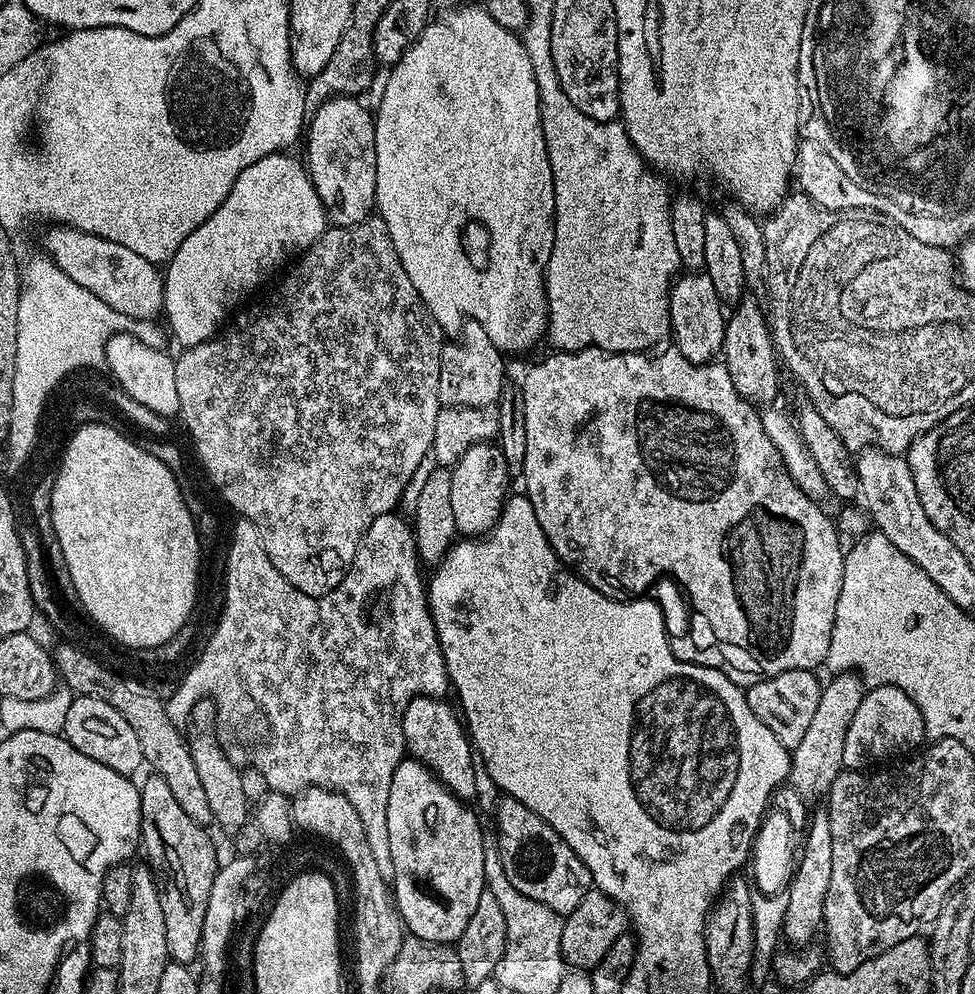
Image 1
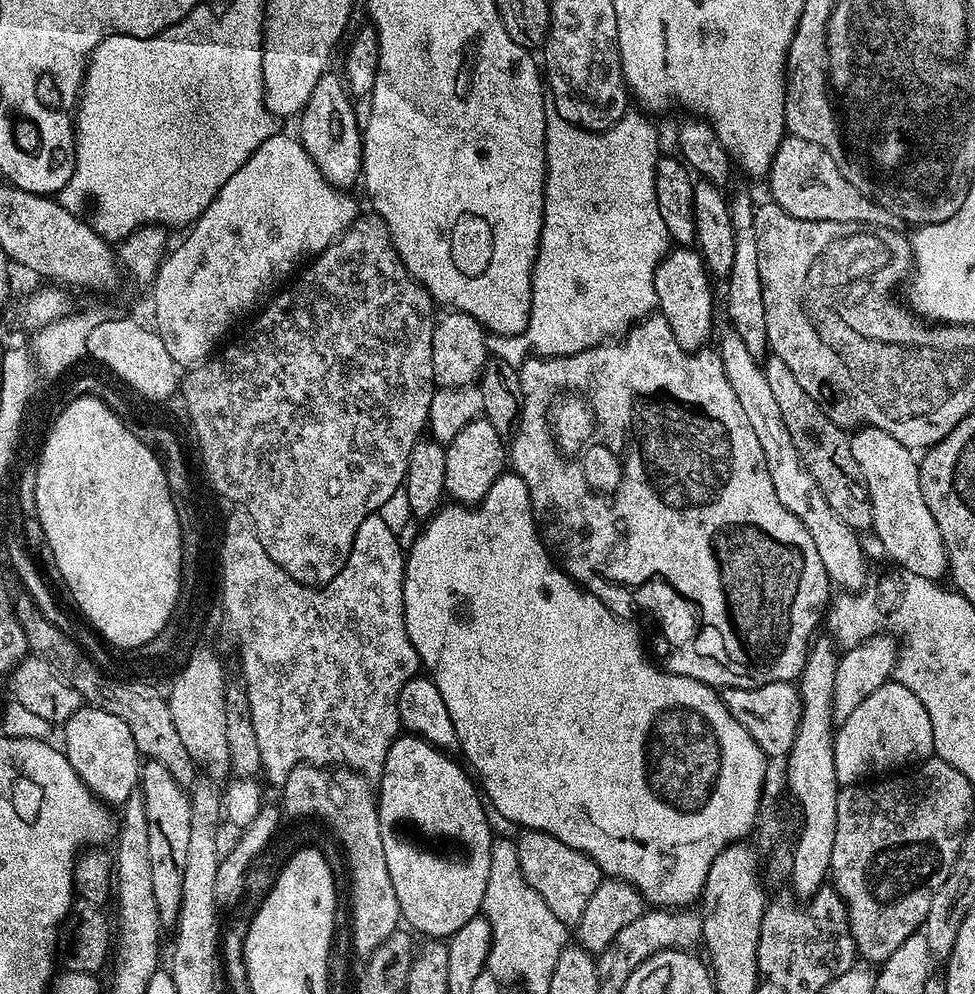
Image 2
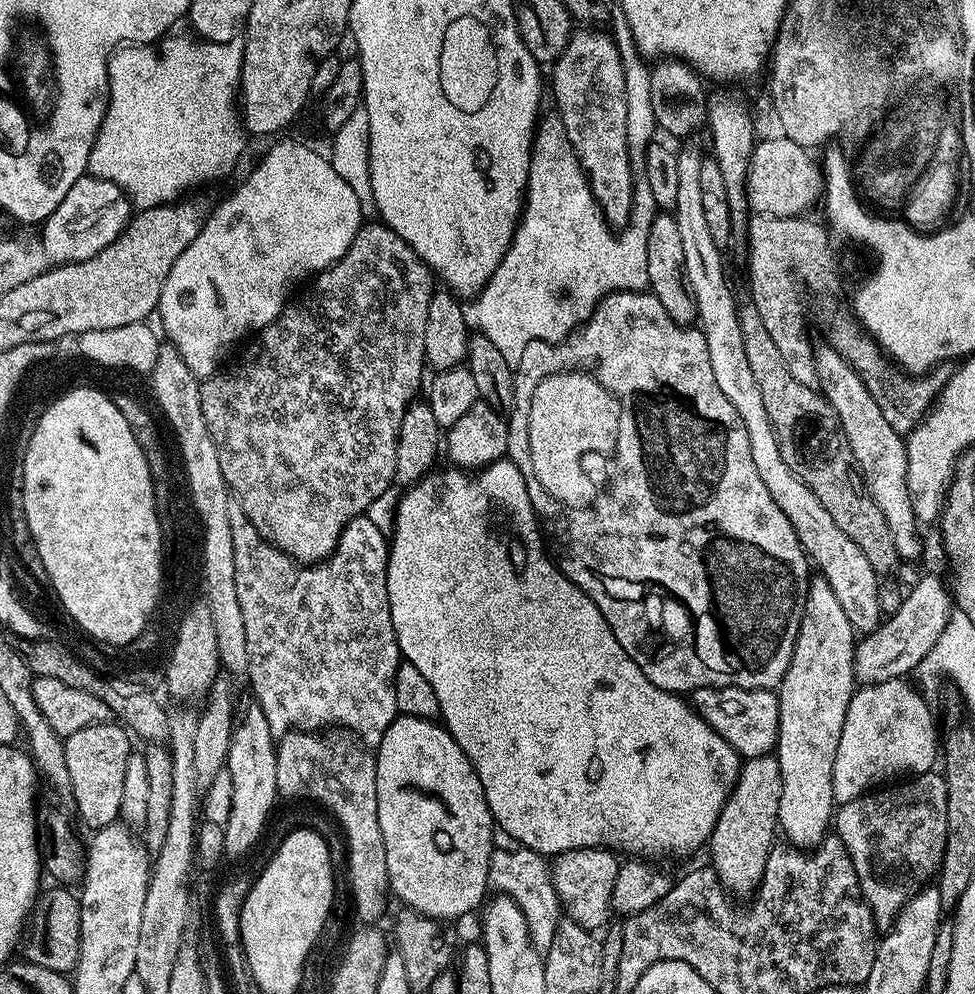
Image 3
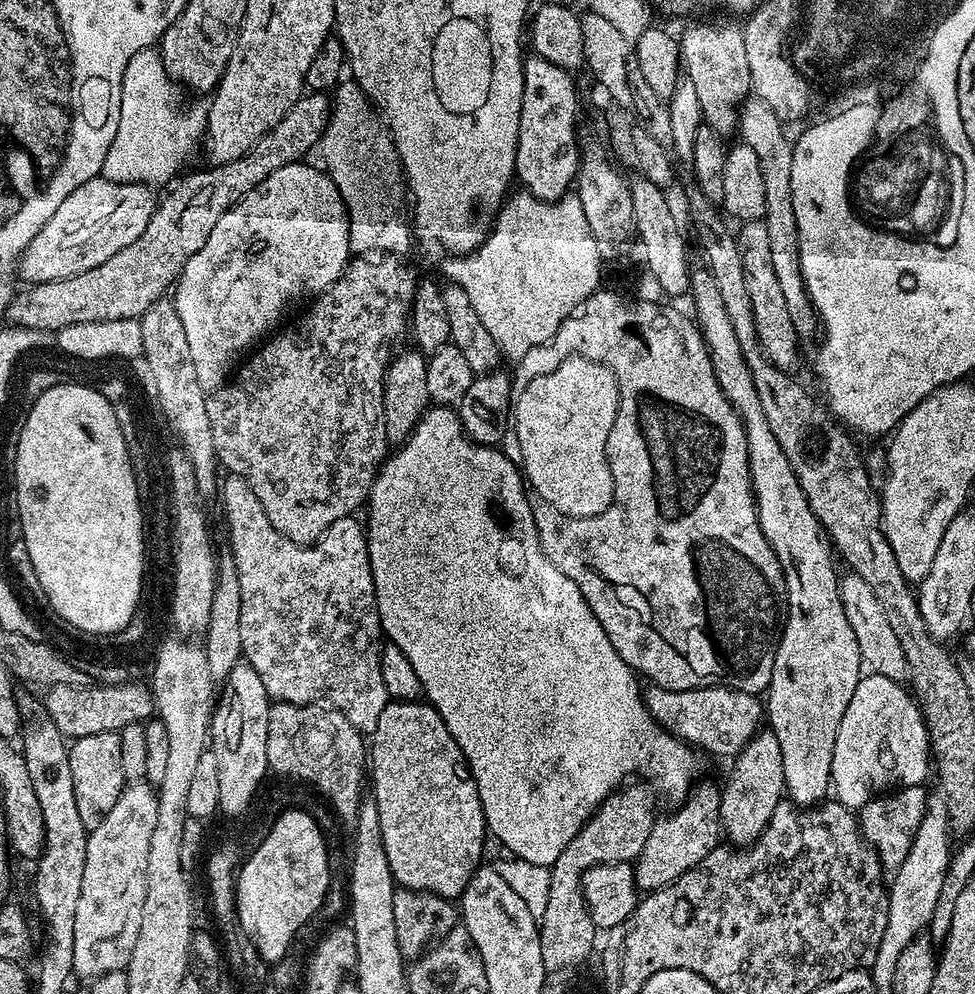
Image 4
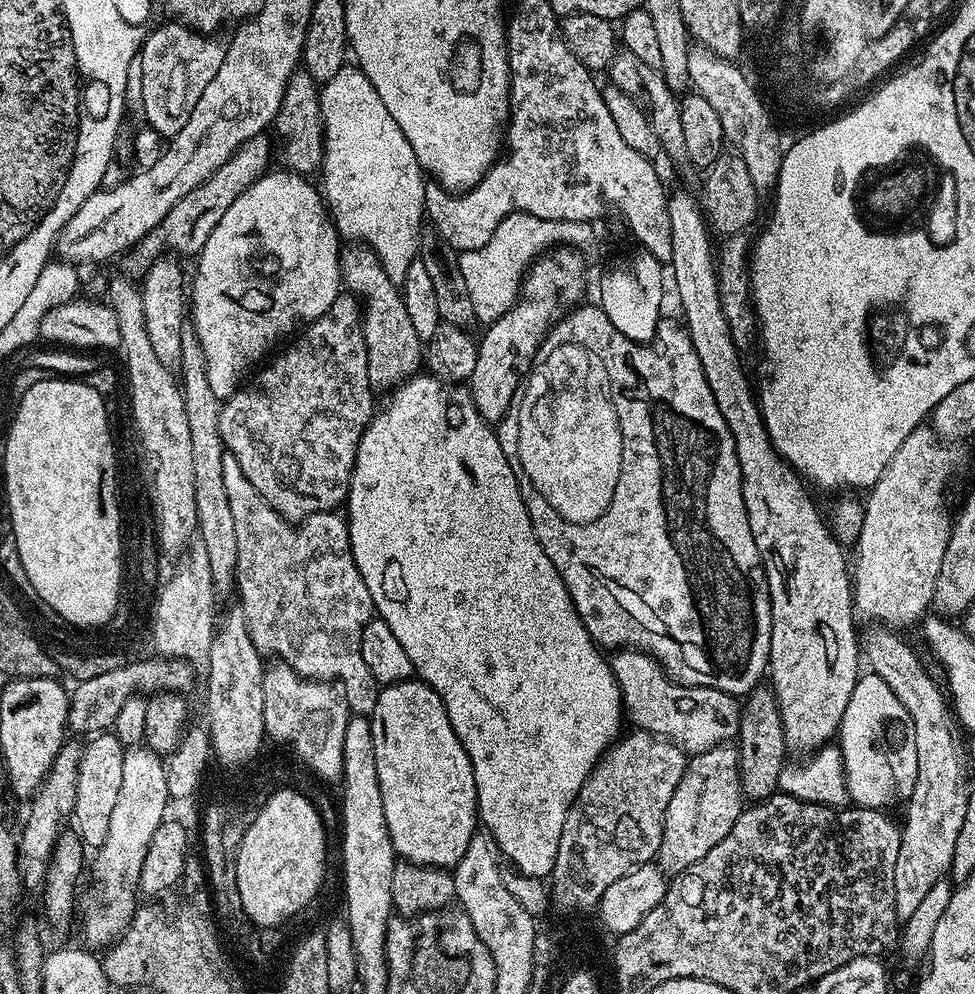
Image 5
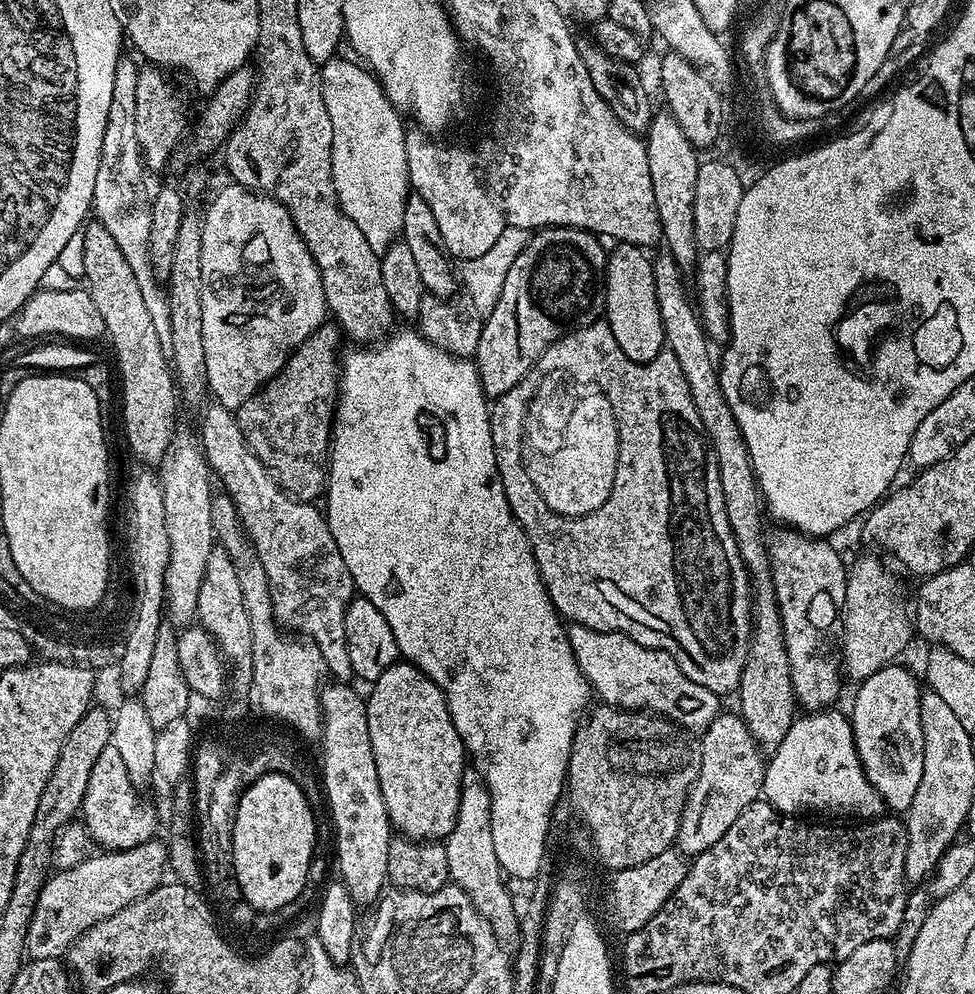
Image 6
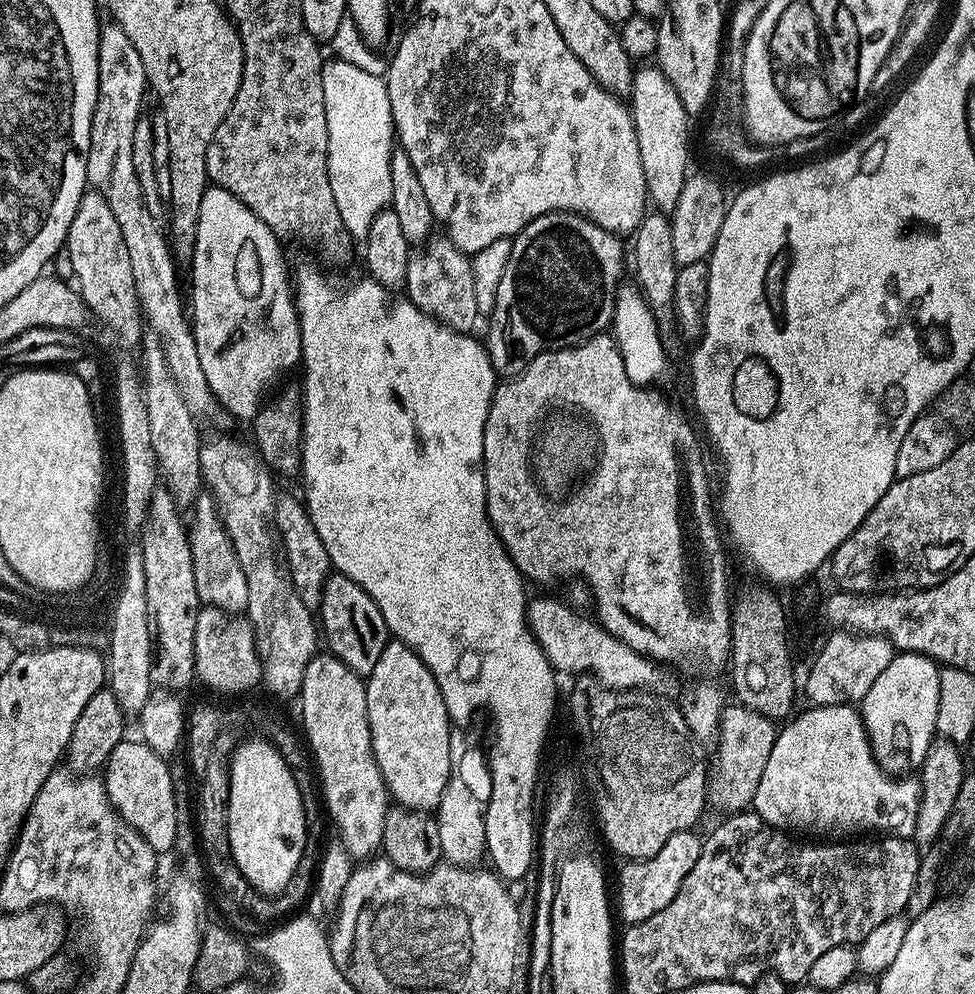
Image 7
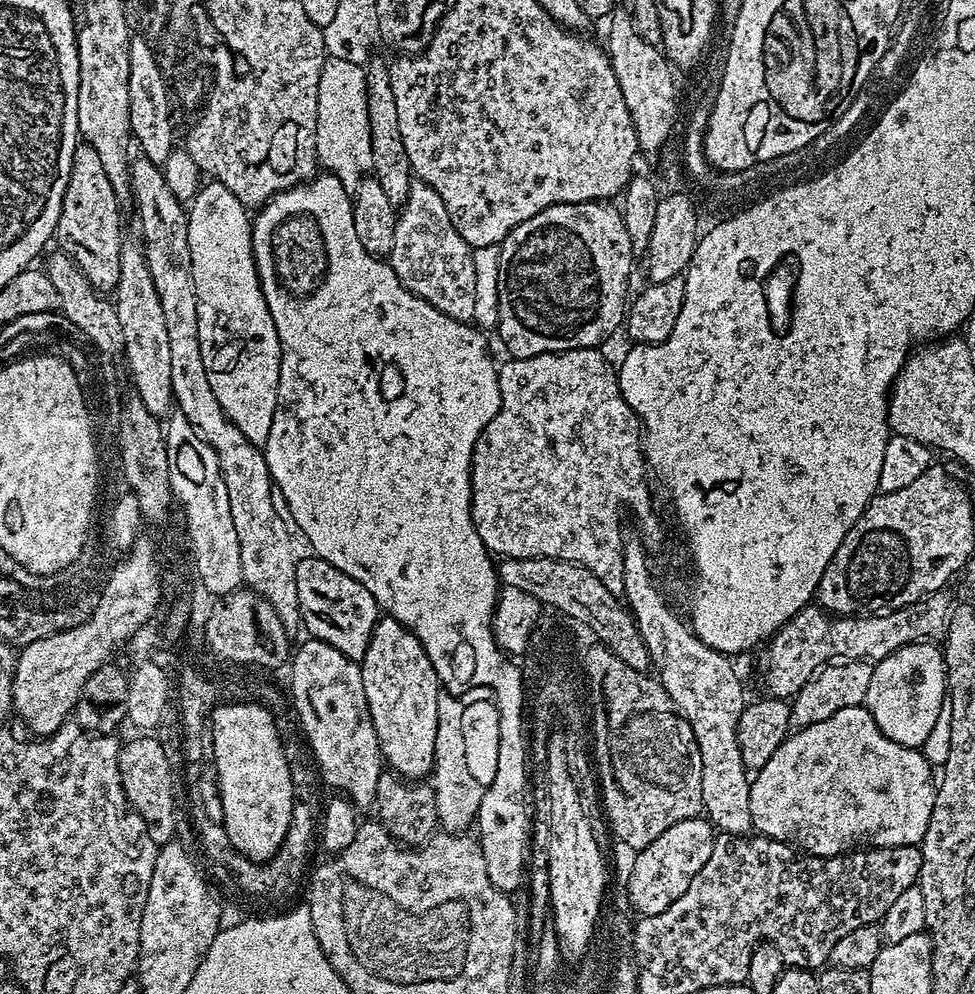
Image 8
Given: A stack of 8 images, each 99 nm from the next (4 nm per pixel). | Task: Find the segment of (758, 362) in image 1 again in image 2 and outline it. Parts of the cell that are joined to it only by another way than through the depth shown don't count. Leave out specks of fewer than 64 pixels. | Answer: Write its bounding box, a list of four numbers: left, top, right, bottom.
[726,192,769,358]

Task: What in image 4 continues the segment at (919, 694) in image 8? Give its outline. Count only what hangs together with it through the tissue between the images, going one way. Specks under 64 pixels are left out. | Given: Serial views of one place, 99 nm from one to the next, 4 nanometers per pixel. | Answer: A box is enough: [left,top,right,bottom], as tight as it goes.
[831,672,930,810]

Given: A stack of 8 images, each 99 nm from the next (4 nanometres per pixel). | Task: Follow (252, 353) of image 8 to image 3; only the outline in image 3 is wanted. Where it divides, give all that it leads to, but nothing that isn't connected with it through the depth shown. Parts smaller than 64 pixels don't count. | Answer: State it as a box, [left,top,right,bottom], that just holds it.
[158,140,362,376]

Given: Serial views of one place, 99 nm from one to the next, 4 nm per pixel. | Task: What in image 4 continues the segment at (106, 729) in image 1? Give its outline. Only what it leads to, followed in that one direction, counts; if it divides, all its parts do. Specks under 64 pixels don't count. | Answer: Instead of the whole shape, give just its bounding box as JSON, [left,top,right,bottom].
[68,733,126,830]

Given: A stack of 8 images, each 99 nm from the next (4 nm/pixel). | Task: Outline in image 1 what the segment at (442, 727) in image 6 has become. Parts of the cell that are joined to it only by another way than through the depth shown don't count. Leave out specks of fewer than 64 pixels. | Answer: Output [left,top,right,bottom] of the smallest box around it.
[386,758,486,945]

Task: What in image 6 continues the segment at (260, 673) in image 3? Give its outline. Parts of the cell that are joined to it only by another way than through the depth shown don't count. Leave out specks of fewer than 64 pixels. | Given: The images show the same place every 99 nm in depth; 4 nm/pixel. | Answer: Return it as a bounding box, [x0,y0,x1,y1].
[199,402,356,681]

